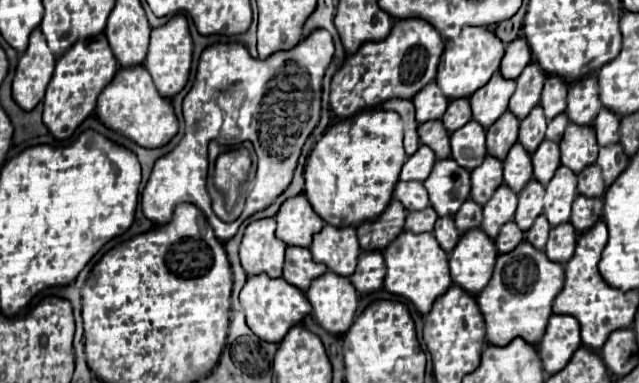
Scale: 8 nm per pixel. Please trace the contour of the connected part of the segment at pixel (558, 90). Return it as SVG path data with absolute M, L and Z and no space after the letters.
M547 76L541 106L545 110L545 118L553 120L557 114L565 112L567 108L567 84L559 76Z

